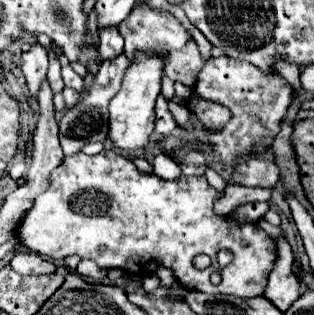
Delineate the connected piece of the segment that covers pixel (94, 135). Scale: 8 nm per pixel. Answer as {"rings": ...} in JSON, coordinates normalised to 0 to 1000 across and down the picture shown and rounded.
{"rings":[[[395,171],[363,190],[338,190],[318,210],[312,235],[299,241],[280,292],[261,305],[261,324],[248,324],[242,337],[229,337],[204,356],[204,368],[191,381],[191,457],[197,457],[197,476],[210,495],[255,483],[261,463],[280,451],[331,451],[344,438],[344,324],[382,286],[382,260],[389,260],[389,241],[395,241],[395,222],[408,216],[408,203],[414,203],[414,190]]]}

